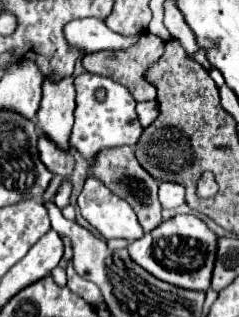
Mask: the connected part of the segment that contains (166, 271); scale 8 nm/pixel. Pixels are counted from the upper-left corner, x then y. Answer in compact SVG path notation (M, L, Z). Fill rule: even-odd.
M177 214L167 222L161 222L143 238L131 242L129 254L139 266L143 266L159 280L165 280L173 286L181 286L187 290L207 292L211 286L211 274L217 258L217 234L211 232L201 218Z

